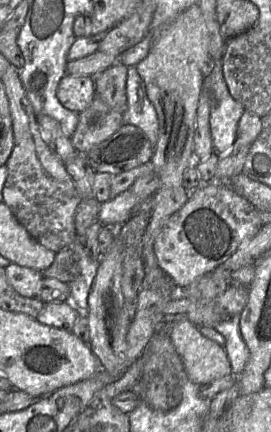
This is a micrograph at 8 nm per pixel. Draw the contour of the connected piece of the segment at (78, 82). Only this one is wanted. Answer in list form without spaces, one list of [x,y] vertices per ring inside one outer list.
[[[65,74],[59,82],[57,98],[68,110],[81,113],[95,97],[95,78]]]

